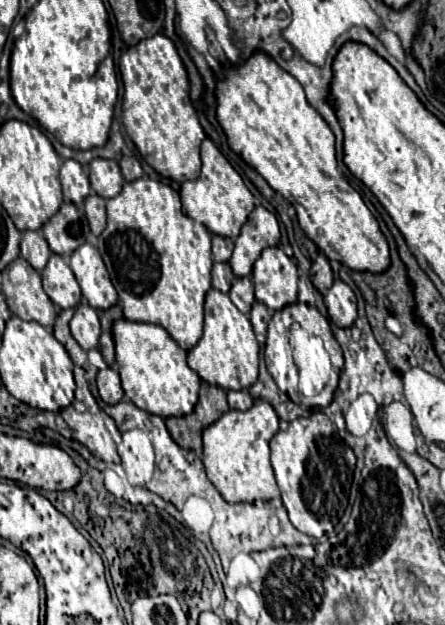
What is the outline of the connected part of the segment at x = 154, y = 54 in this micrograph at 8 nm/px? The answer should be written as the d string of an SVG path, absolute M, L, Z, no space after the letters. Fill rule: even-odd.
M154 34L138 42L122 54L118 70L124 84L122 122L142 158L164 178L196 180L200 176L200 144L206 134L188 100L188 76L172 40Z

